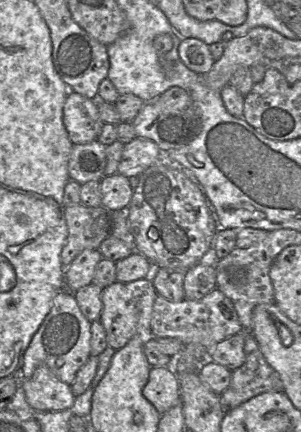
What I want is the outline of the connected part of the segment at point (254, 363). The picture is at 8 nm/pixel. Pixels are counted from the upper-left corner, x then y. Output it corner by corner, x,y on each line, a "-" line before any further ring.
248,331
244,351
244,364
232,371
229,386
220,395
221,404
226,411
259,394
283,391
278,373
268,364
257,341

